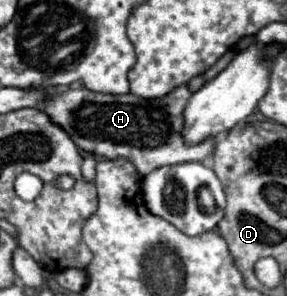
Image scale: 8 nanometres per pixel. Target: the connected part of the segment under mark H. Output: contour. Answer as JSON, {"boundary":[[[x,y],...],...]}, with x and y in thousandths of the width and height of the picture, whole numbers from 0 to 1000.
{"boundary":[[[652,287],[617,294],[568,334],[491,334],[456,314],[443,321],[359,321],[289,294],[220,301],[150,334],[150,375],[206,422],[261,490],[310,517],[366,537],[443,537],[470,557],[484,591],[512,591],[554,557],[617,557],[652,544],[707,544],[742,510],[742,470],[714,470],[693,490],[645,490],[631,463],[638,368],[659,341],[666,307]]]}

